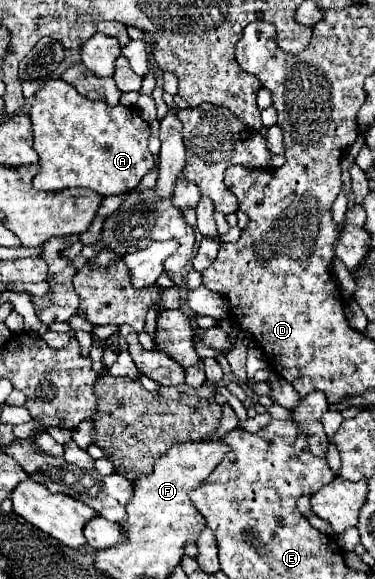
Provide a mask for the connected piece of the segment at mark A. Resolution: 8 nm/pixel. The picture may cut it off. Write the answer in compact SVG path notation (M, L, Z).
M62 79L48 81L34 95L30 119L34 151L40 157L40 171L32 179L38 191L88 187L102 197L120 195L138 187L142 177L156 165L148 149L150 127L136 107L108 107L102 101L88 101Z

